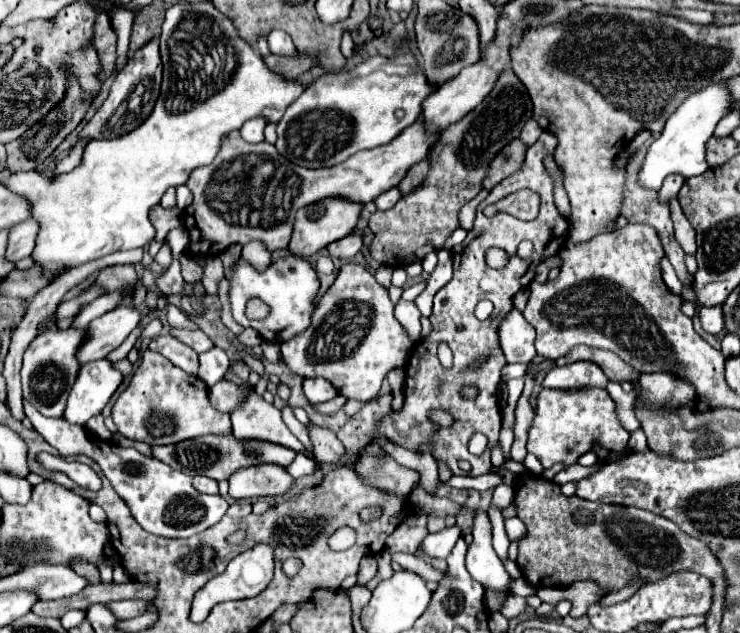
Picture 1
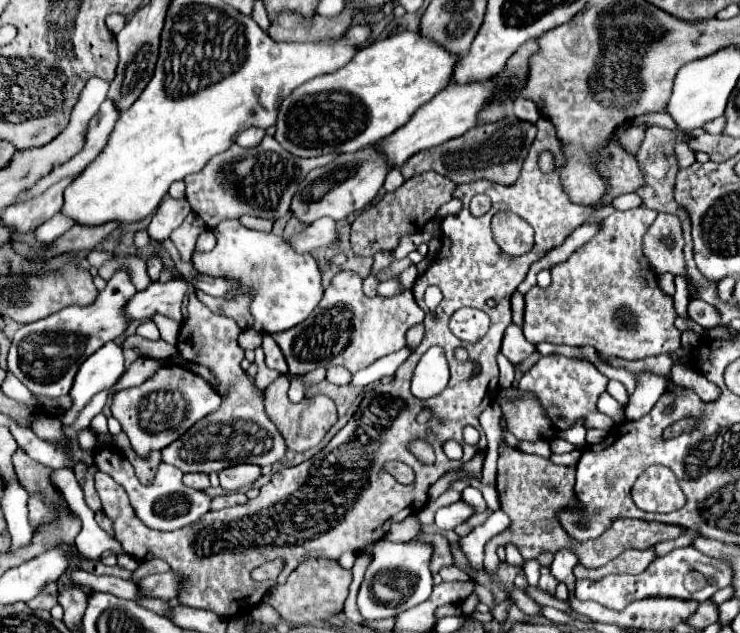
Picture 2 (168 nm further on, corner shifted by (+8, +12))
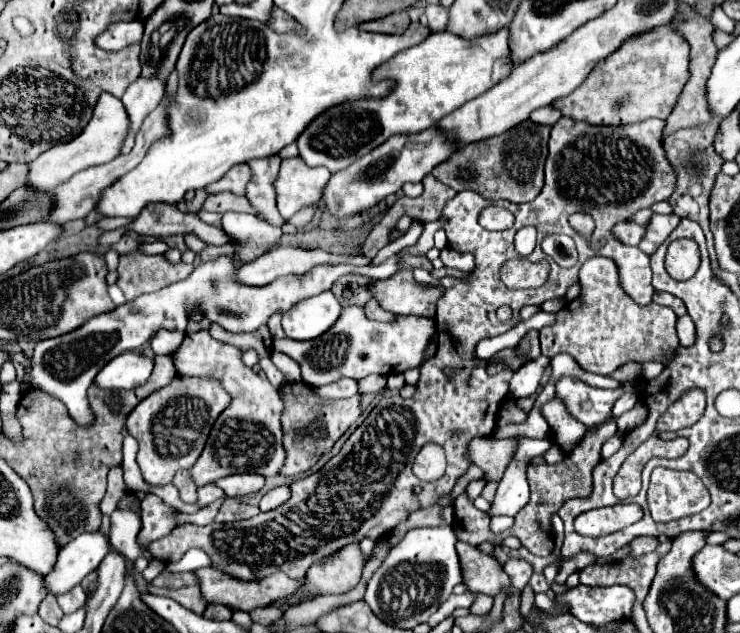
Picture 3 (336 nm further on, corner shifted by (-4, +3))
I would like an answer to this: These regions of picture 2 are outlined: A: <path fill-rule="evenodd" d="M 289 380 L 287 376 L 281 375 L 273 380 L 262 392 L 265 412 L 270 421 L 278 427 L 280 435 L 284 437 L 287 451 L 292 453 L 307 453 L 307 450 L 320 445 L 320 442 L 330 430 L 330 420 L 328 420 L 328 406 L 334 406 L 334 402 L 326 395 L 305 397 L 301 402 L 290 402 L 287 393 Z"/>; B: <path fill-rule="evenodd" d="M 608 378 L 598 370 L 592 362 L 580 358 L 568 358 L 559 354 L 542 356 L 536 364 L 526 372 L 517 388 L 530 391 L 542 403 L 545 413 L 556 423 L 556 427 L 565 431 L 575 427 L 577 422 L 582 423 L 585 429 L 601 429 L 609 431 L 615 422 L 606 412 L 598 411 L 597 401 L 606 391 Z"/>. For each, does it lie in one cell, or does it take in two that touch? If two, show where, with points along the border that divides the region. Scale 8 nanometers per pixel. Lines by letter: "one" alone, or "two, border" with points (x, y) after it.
A: one
B: one

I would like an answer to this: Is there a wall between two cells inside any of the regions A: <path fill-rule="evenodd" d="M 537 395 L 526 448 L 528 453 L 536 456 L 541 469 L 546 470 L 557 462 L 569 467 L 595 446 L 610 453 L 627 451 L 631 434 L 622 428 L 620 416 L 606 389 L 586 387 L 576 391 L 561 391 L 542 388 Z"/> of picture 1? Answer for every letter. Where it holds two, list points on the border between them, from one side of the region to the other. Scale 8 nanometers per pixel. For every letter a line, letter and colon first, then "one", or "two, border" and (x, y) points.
A: one

